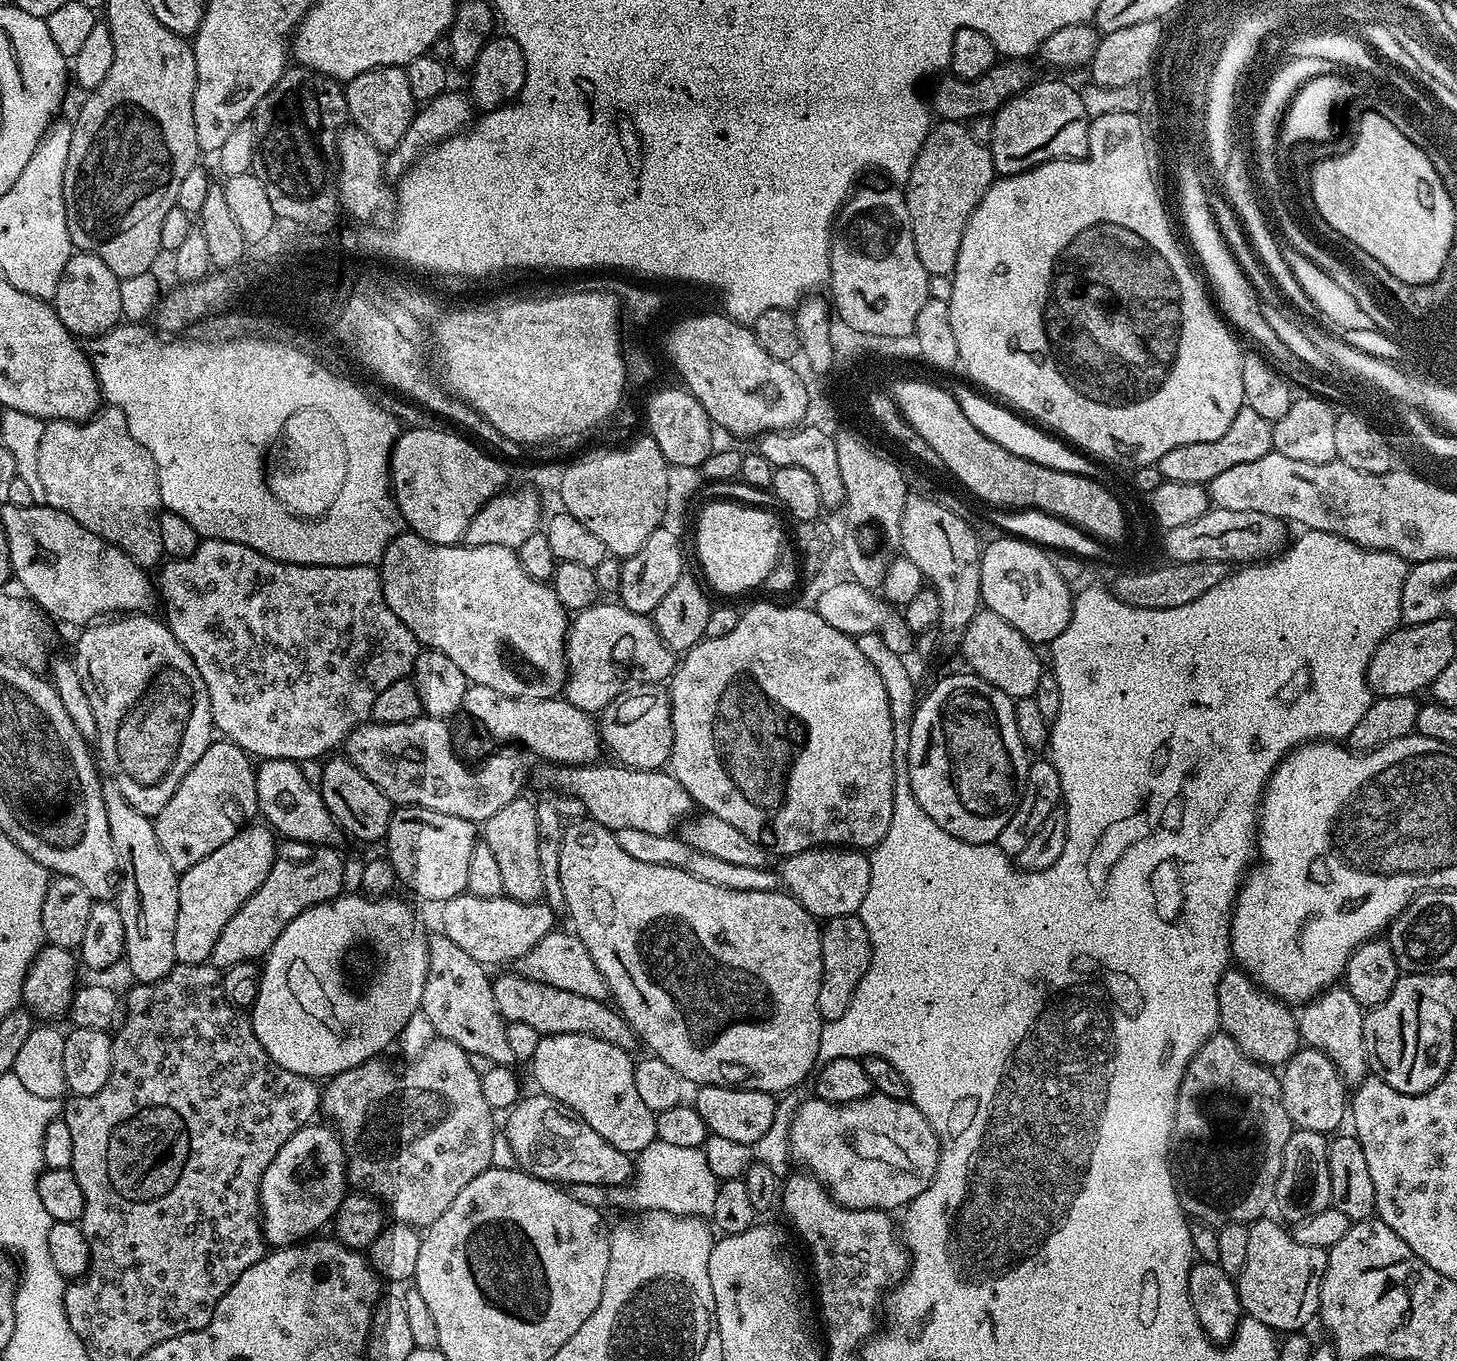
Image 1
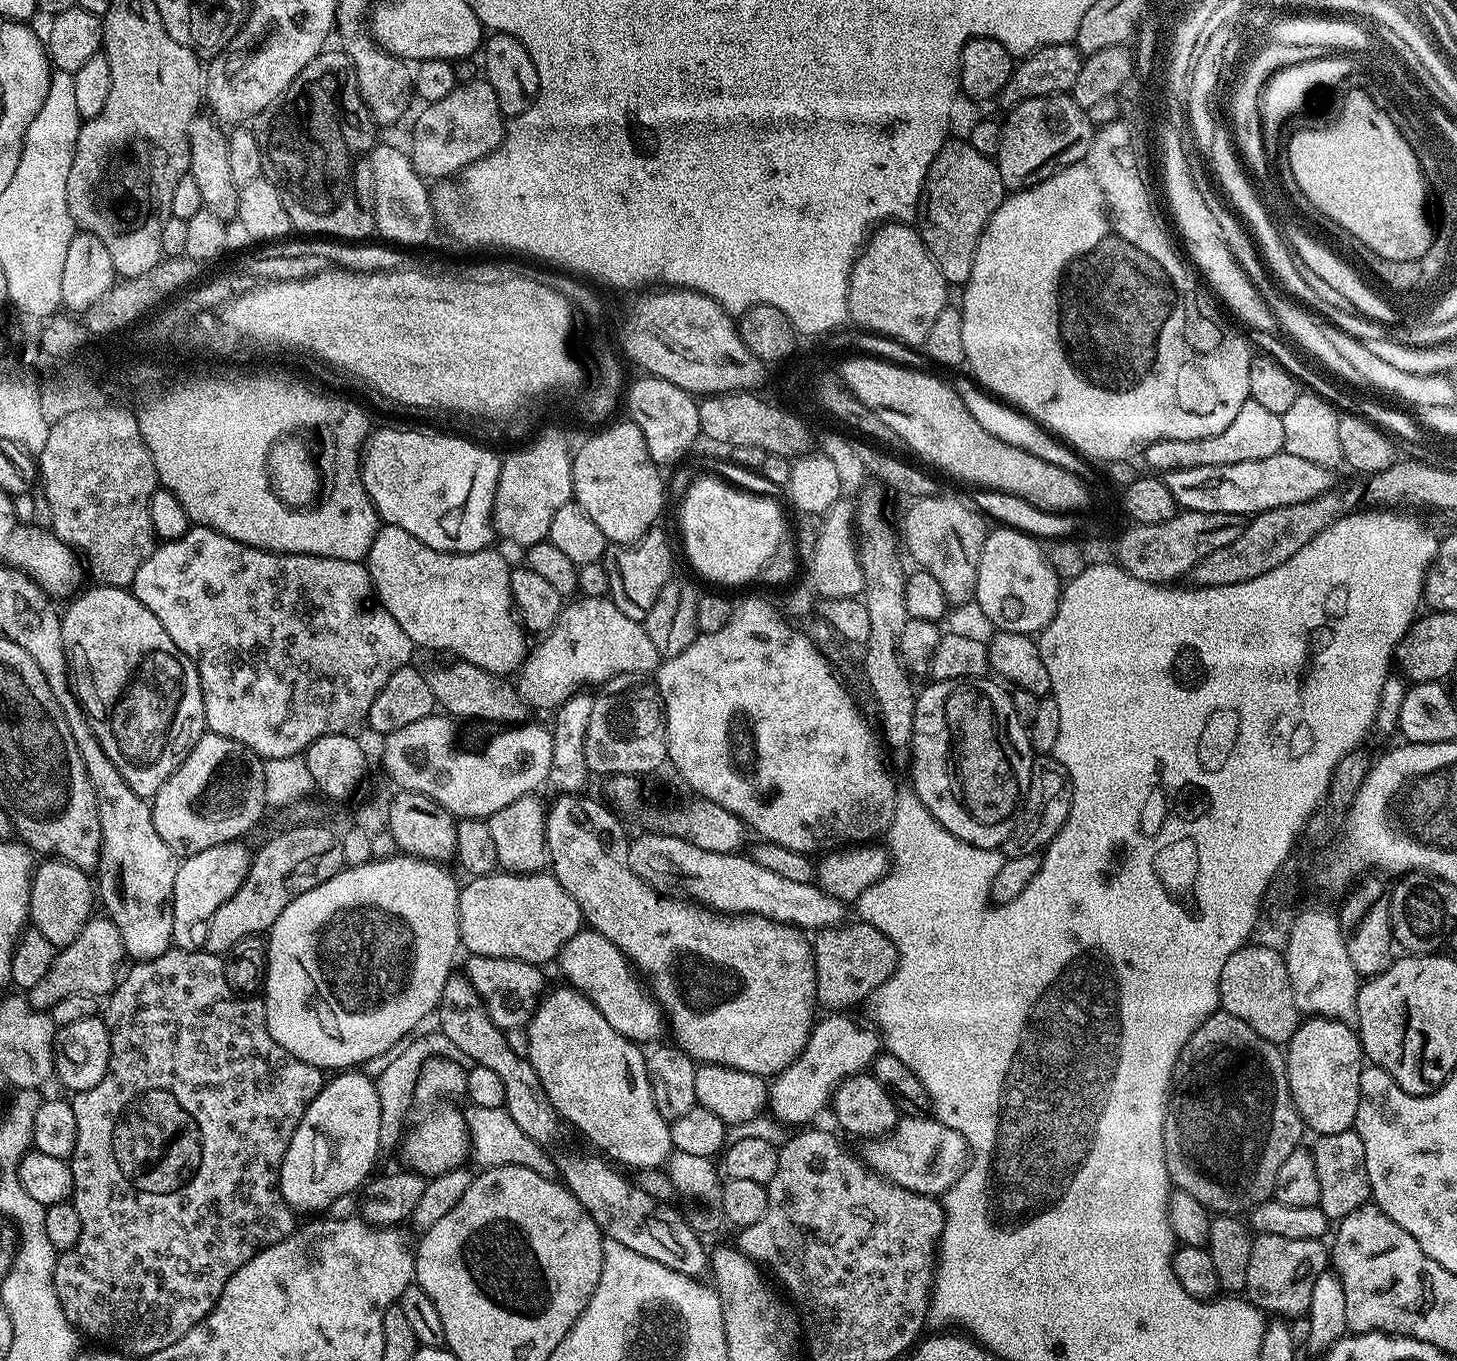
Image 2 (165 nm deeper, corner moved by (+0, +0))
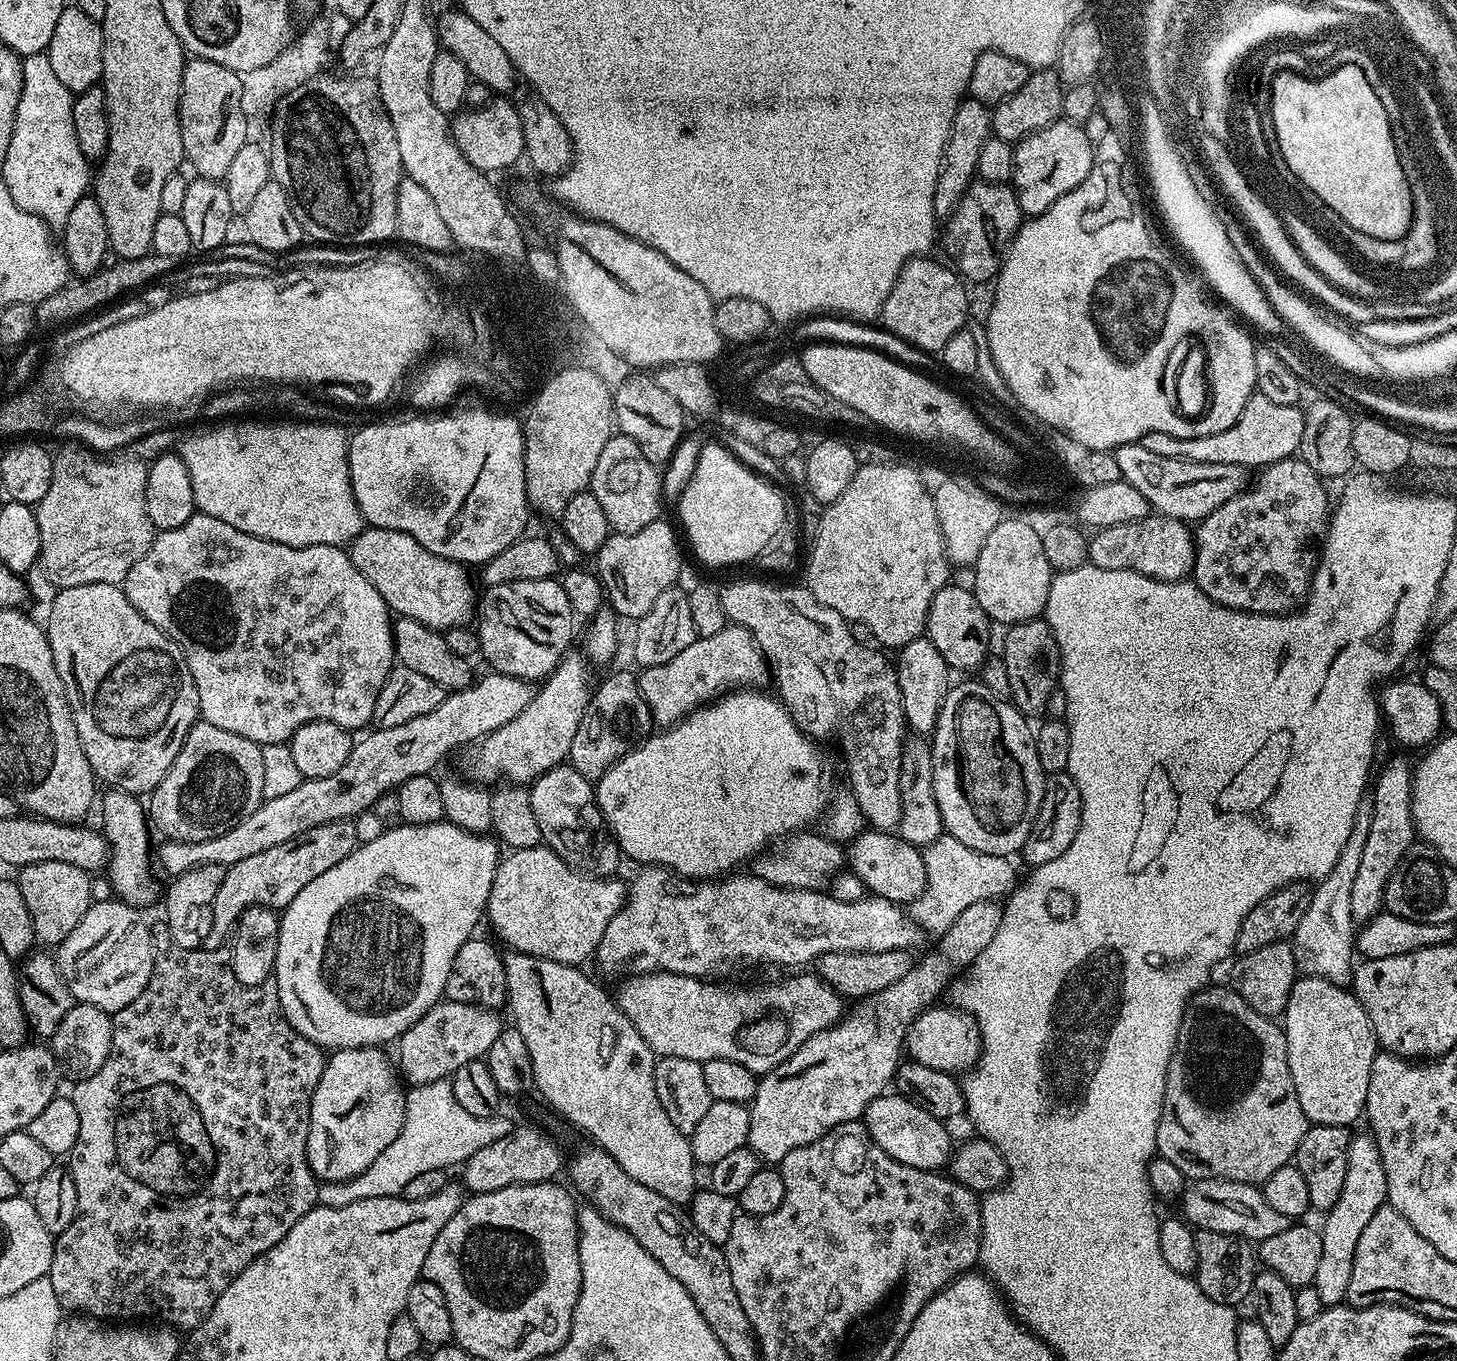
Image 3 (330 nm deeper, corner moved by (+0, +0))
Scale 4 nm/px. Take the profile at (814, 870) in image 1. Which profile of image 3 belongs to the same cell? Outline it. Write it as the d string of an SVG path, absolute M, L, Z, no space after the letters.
M865 830L846 848L847 867L859 878L872 896L881 896L893 904L911 905L924 892L926 866L921 849L906 842L898 834Z

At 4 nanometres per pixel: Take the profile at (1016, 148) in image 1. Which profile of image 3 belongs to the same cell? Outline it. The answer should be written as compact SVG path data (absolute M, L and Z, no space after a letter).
M1061 118L1042 130L1031 132L1015 145L1014 174L1011 183L1018 198L1018 206L1025 217L1041 216L1062 194L1077 188L1090 174L1094 142L1083 127Z

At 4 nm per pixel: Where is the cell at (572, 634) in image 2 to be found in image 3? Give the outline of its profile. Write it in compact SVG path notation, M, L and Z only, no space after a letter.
M495 670L489 671L489 676L484 676L477 679L475 682L468 685L467 688L458 690L457 692L449 692L445 695L444 700L438 706L434 706L434 710L430 710L430 714L421 714L418 718L413 718L410 722L402 722L402 726L390 726L389 728L376 728L375 730L369 731L367 734L369 736L364 736L361 740L357 739L353 743L352 749L350 750L350 758L342 766L342 770L334 770L334 774L330 774L326 778L314 778L313 780L303 779L298 786L294 787L294 790L287 791L286 794L279 795L278 798L270 798L265 800L263 804L258 806L258 810L254 810L254 814L250 814L246 818L242 818L242 822L238 822L234 826L230 826L230 830L226 830L226 834L222 834L218 838L210 838L206 842L182 842L181 840L168 840L164 842L164 845L159 845L158 848L158 868L165 872L168 875L168 878L175 878L182 875L186 870L191 868L197 868L199 864L222 864L230 865L234 862L242 862L242 858L251 858L254 854L259 854L262 850L270 850L274 846L279 846L281 842L290 842L290 838L298 838L298 834L302 834L306 830L310 830L314 826L320 826L326 822L334 822L335 820L352 820L358 814L363 812L368 812L369 810L375 809L377 807L376 803L383 798L384 792L391 793L393 790L399 788L402 782L406 782L410 778L415 776L427 776L433 771L432 767L447 754L451 748L456 747L458 744L468 744L471 742L479 742L484 739L485 736L488 736L494 730L498 730L502 726L506 726L506 722L510 722L514 718L518 718L518 714L522 714L522 710L526 710L526 706L530 706L530 702L536 697L538 691L537 685L530 680L523 680L517 676L511 676L510 674L502 674Z

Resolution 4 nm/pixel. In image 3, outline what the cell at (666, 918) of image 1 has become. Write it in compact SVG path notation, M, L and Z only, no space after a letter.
M567 763L546 770L530 785L530 806L538 818L540 839L552 848L571 868L593 876L611 877L616 868L618 845L616 837L605 827L604 815L596 804L593 781L582 778Z

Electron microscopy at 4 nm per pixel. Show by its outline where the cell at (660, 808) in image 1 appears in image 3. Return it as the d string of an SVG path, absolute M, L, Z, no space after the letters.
M804 830L799 834L789 834L777 839L765 848L751 861L750 872L751 875L760 876L779 888L820 890L829 883L830 878L835 877L845 867L845 864L845 849L837 841L829 840L822 834L815 836L812 830Z

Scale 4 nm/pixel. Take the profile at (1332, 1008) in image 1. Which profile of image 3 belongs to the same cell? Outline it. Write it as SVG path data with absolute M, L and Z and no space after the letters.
M1371 799L1360 801L1358 811L1354 814L1351 832L1346 844L1339 854L1334 869L1322 881L1319 881L1313 892L1307 910L1305 910L1295 932L1290 939L1292 953L1295 955L1297 969L1308 976L1324 977L1335 984L1347 985L1354 971L1356 921L1350 914L1350 895L1358 874L1359 859L1362 858L1366 837L1373 822L1373 804Z

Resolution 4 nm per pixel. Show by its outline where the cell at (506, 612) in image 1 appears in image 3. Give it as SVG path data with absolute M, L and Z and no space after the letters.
M371 526L365 527L364 531L358 534L358 538L353 540L350 545L350 555L354 566L358 566L358 570L362 570L362 574L366 574L366 579L374 585L374 590L378 590L378 594L382 594L382 598L388 604L389 609L397 617L408 616L412 620L417 620L422 622L428 628L434 628L437 630L449 630L451 628L463 628L469 623L467 621L471 618L473 619L474 613L478 608L478 588L472 585L472 580L468 577L469 569L465 565L454 562L453 560L447 560L442 558L438 554L430 554L430 550L426 550L418 542L414 542L414 538L410 538L410 534L402 534L402 530L386 530L385 528L373 528Z

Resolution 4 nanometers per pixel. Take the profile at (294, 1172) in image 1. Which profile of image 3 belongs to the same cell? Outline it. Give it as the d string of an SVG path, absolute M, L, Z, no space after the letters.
M380 1046L342 1048L327 1057L322 1078L314 1090L308 1127L308 1165L317 1181L335 1182L357 1176L374 1162L374 1158L378 1158L378 1154L382 1154L382 1150L386 1150L386 1146L390 1146L390 1142L394 1142L394 1138L398 1138L398 1134L402 1134L406 1088L393 1061L391 1064L384 1052L387 1051Z

